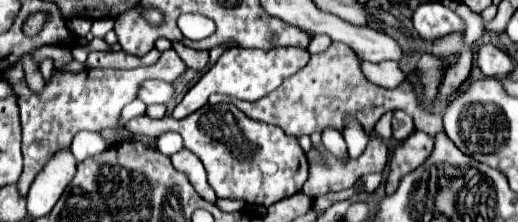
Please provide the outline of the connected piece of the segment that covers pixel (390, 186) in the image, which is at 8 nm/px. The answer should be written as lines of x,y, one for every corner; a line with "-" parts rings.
415,131
405,143
401,143
393,157
391,157
391,171
387,175
387,183
385,183
385,189
387,189
387,195
395,193
395,189
399,187
399,181
415,171
431,153
433,153
433,139
427,135
427,133
421,133
421,131

